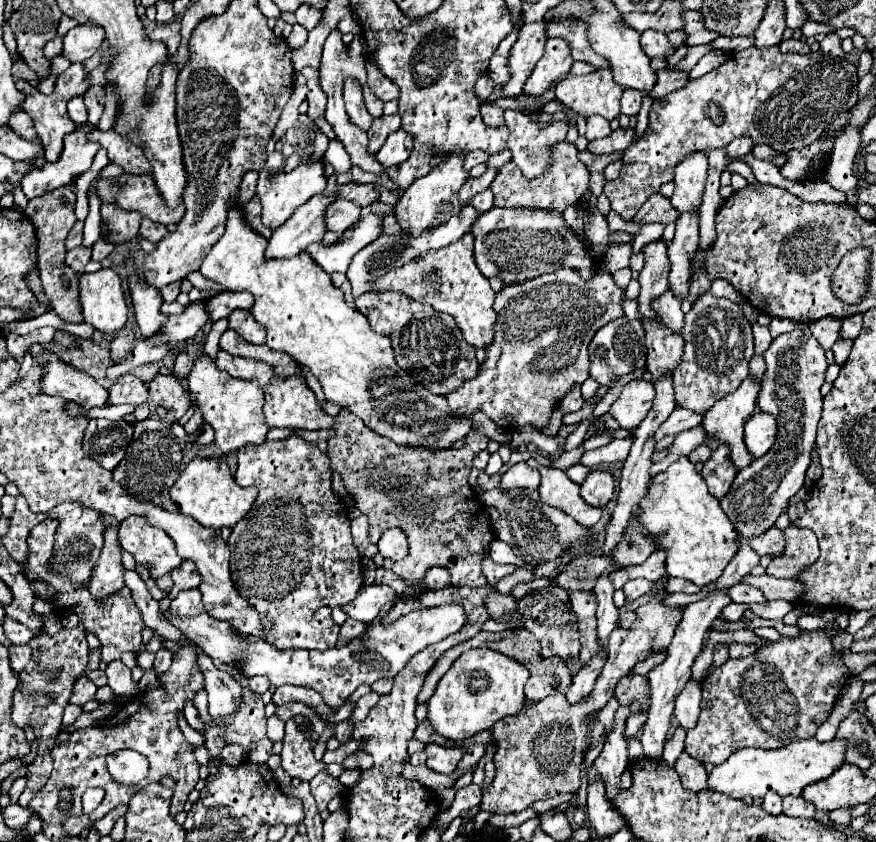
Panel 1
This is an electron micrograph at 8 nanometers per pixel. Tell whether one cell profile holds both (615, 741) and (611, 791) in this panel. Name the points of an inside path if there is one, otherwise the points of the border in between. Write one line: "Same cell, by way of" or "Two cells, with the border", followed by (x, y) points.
Same cell, by way of (610, 766)

